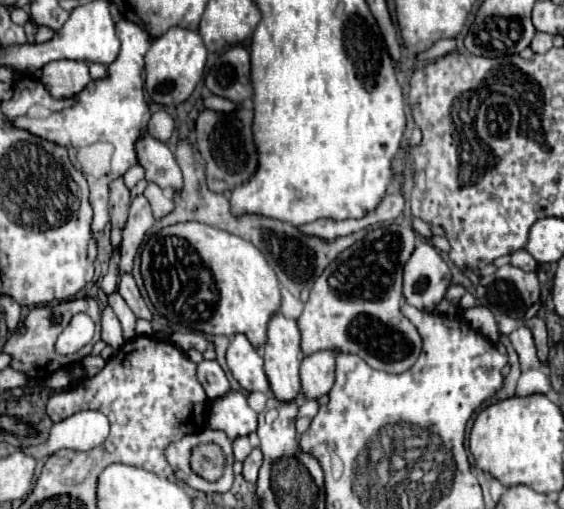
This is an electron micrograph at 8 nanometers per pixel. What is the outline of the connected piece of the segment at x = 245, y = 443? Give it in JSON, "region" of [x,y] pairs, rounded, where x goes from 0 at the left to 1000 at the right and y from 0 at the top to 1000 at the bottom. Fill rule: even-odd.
{"region":[[[420,859],[413,866],[413,890],[417,890],[417,902],[420,906],[431,906],[441,890],[445,890],[445,870],[441,870],[441,859]]]}

